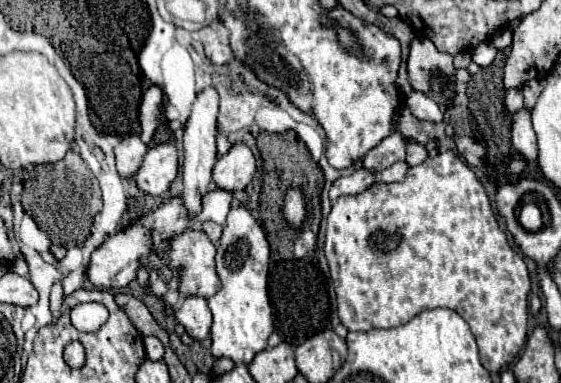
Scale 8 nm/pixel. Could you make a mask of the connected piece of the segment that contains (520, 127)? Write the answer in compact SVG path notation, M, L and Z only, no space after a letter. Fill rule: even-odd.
M520 109L514 115L512 121L512 145L516 153L520 153L526 161L536 161L538 159L538 145L536 145L536 135L530 123L530 113Z

